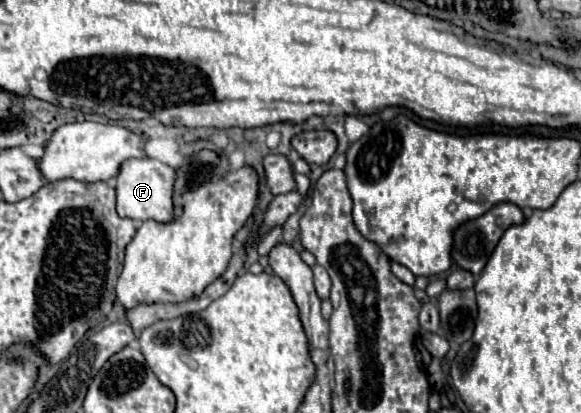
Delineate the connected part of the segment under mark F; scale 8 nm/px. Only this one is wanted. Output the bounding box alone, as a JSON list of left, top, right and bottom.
[117,158,179,222]

